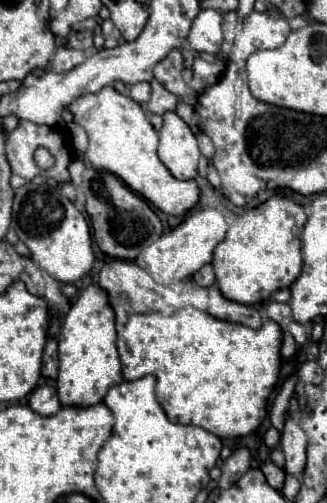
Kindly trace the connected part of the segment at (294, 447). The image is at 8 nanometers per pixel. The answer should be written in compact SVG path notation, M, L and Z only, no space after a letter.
M291 416L287 418L285 428L281 432L281 448L285 452L285 472L301 474L301 470L305 466L307 434Z

